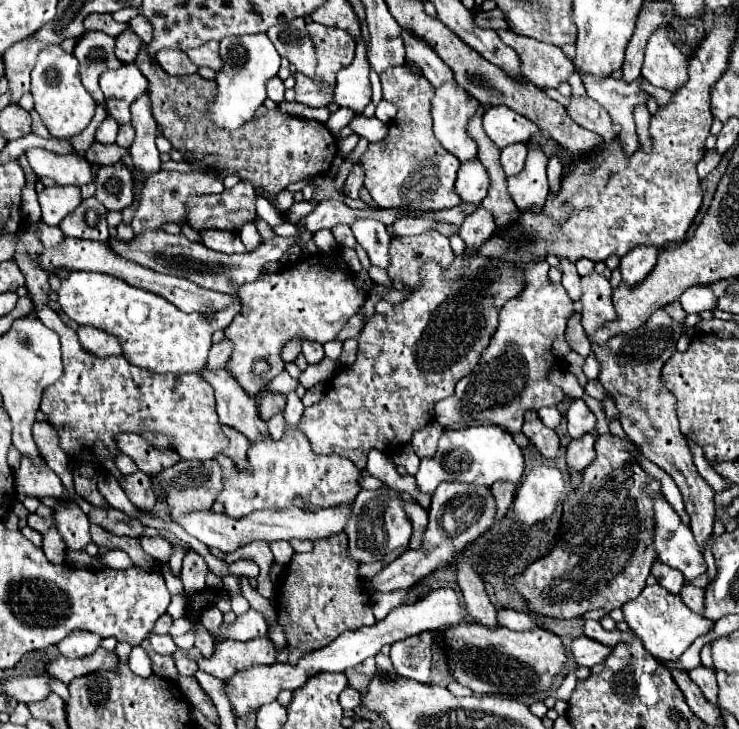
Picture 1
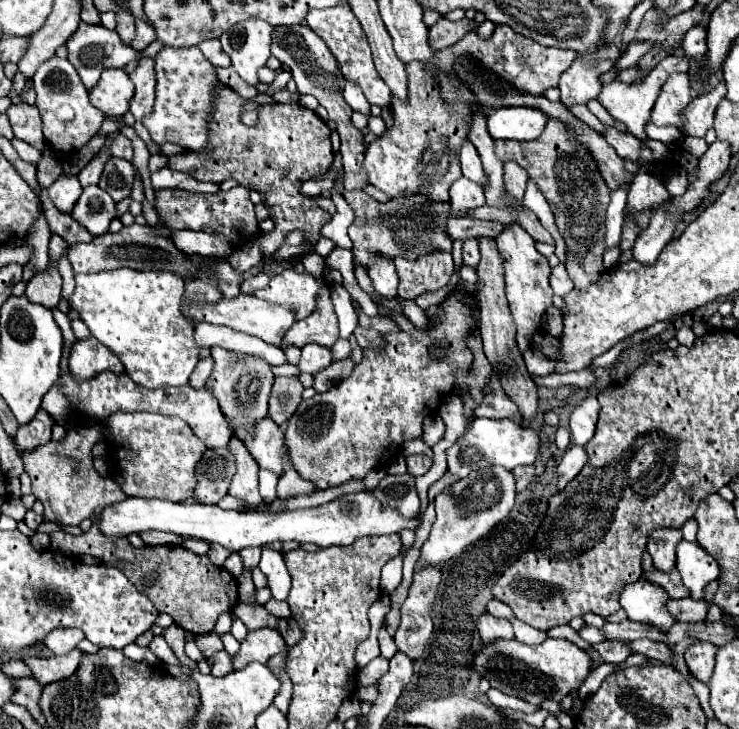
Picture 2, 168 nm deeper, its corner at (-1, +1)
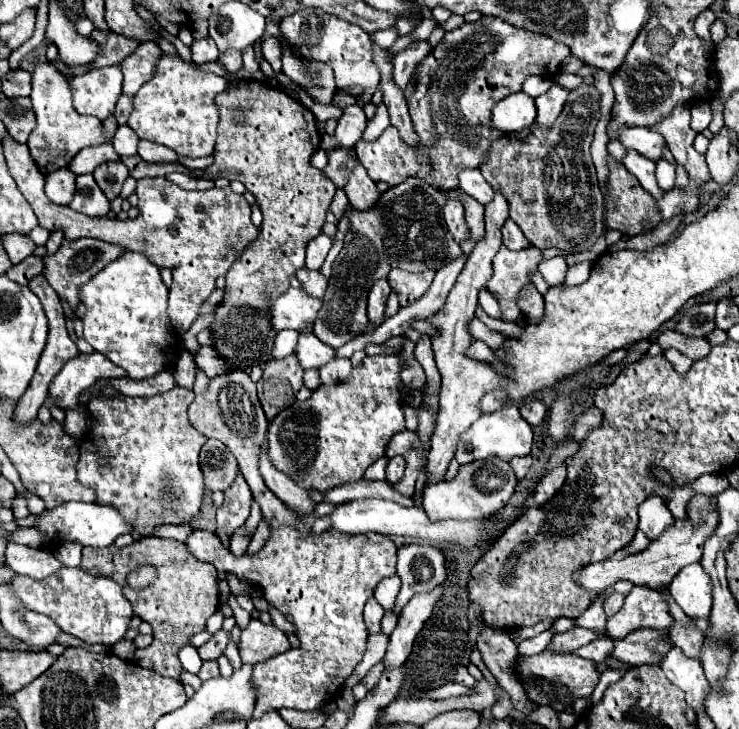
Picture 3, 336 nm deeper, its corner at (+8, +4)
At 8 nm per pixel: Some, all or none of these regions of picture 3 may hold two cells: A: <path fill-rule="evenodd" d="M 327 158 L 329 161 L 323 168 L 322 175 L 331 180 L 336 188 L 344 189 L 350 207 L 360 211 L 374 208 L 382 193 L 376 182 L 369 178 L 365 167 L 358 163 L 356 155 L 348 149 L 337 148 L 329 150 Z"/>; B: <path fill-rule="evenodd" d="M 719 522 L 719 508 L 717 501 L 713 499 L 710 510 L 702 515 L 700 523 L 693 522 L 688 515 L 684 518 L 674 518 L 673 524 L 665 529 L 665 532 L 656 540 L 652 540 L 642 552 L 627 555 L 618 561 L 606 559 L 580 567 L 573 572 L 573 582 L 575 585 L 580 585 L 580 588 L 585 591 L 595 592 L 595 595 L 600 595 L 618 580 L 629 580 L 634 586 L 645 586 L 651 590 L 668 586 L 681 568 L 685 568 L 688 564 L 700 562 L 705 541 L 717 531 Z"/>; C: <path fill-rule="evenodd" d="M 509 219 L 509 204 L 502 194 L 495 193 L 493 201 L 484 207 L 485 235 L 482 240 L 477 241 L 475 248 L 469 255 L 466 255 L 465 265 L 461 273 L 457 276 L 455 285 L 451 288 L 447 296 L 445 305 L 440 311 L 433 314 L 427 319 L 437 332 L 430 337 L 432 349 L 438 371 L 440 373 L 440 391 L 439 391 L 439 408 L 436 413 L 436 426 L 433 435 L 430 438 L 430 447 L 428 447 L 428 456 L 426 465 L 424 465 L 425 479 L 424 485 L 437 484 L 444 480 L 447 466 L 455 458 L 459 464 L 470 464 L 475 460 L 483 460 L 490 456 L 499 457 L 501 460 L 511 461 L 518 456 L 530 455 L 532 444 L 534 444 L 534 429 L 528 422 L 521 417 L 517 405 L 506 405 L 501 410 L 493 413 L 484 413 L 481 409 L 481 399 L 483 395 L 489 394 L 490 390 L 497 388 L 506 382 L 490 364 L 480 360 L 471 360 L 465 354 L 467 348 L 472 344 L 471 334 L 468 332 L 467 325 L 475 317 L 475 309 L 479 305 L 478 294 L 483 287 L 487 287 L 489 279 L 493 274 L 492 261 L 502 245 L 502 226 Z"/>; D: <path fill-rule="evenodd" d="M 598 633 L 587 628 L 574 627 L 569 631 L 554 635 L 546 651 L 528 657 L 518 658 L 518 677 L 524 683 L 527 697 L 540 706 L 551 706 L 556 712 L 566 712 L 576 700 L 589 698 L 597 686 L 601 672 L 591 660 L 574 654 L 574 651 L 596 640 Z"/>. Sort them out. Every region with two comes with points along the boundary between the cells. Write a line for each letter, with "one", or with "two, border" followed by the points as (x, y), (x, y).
A: two, border (358, 163), (348, 176), (344, 188)
B: one
C: two, border (483, 412), (458, 439), (454, 457)
D: two, border (546, 651), (560, 651), (573, 653)

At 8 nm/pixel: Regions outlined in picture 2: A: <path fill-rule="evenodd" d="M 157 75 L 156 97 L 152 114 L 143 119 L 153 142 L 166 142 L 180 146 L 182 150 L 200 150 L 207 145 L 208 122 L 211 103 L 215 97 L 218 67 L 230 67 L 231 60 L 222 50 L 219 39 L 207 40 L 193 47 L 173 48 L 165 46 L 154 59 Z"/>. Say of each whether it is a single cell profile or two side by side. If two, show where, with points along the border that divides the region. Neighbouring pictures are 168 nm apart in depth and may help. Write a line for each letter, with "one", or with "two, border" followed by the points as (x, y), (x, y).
A: two, border (197, 46), (203, 56), (215, 68)

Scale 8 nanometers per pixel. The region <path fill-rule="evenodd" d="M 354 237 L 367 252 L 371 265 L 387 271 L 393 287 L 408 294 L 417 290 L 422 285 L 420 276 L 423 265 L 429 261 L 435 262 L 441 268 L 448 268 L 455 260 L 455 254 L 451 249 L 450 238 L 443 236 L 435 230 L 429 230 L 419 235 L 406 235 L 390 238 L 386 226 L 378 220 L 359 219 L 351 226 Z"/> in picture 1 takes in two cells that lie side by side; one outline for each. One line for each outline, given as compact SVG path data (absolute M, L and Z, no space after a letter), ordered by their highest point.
M359 219L351 226L354 237L367 252L371 265L388 271L390 266L390 242L386 226L378 220Z
M429 230L414 236L397 236L393 237L390 242L390 266L387 274L395 289L408 294L421 287L420 272L425 263L432 261L445 269L453 263L455 257L453 249L451 249L450 238L435 230Z

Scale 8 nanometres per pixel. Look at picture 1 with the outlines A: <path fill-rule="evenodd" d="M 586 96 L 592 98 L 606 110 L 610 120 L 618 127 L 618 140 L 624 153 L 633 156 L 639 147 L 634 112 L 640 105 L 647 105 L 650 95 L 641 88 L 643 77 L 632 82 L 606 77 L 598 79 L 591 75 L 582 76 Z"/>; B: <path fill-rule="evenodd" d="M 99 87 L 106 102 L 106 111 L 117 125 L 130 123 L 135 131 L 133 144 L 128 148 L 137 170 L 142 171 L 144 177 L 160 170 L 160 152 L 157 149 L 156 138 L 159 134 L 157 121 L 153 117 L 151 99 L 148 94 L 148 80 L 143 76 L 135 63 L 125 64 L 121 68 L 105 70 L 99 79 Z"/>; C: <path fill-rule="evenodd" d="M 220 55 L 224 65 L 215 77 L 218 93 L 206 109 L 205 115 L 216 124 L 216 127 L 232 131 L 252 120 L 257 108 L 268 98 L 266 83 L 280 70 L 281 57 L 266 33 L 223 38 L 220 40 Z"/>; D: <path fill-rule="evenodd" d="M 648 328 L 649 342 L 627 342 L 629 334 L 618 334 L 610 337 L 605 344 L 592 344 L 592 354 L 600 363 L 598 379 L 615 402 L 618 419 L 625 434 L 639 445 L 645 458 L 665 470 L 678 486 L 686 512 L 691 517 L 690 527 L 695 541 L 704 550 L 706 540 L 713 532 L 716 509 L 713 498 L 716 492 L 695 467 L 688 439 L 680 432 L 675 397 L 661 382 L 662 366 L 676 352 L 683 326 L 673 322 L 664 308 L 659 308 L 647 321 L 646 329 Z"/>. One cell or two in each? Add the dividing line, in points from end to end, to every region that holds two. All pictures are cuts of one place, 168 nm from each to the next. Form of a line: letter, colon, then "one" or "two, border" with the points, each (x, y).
A: one
B: two, border (147, 93), (144, 92), (130, 105), (130, 122)
C: one
D: one

